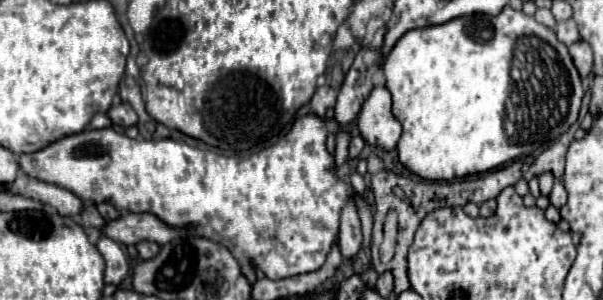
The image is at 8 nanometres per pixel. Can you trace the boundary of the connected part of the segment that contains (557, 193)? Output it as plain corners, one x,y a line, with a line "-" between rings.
555,180
549,200
551,200
551,204
553,204
555,208
561,208
561,206
567,202
567,192
565,192
565,188
563,188
563,182
561,182
561,180

